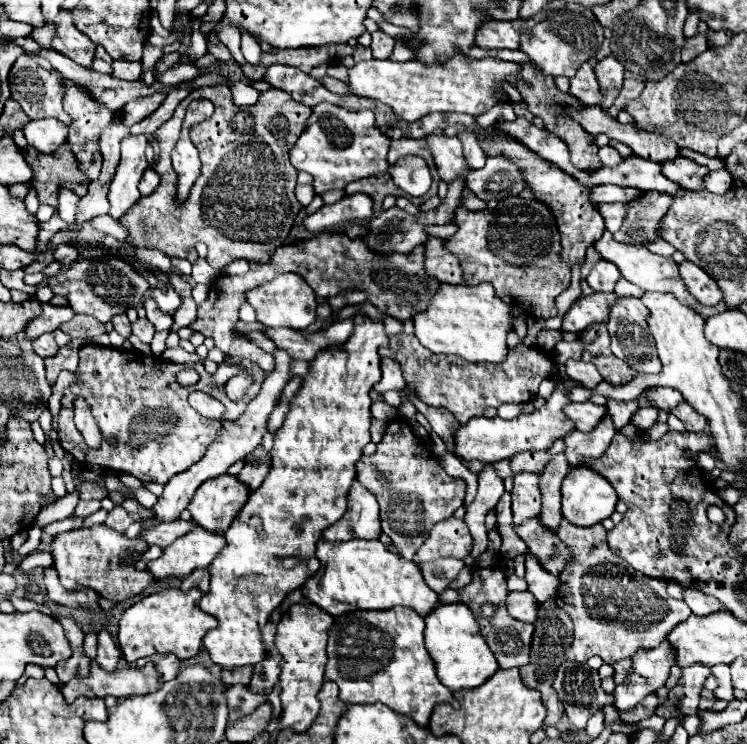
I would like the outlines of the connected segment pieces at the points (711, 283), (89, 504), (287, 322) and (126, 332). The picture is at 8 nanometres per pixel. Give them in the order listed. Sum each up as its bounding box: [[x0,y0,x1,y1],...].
[[680,261,722,305],[74,501,100,519],[246,273,318,331],[112,313,132,339]]

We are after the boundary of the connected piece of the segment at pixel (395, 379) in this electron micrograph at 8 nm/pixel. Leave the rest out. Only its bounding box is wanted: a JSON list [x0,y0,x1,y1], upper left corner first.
[374,359,406,393]

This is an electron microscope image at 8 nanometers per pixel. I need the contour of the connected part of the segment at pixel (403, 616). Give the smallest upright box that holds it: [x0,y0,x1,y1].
[324,607,458,727]

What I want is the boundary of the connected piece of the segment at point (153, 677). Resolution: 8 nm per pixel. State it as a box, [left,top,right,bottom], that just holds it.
[62,661,160,703]

